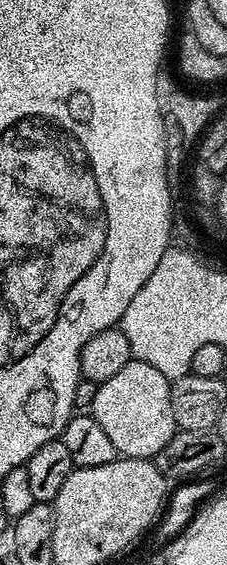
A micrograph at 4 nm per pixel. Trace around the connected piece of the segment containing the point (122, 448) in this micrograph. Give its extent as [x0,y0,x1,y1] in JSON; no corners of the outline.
[91,359,179,460]

